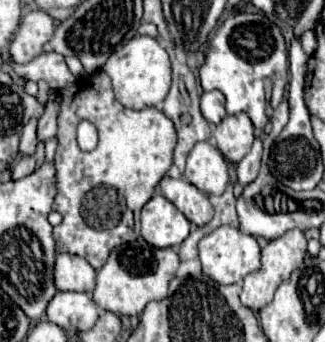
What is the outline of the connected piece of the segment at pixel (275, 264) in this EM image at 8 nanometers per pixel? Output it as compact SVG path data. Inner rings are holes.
M287 230L283 236L267 242L267 246L261 250L261 268L257 272L251 272L243 282L241 302L251 308L253 312L259 312L263 306L267 306L273 300L273 294L277 286L291 276L291 272L303 262L307 252L307 238L301 230Z

